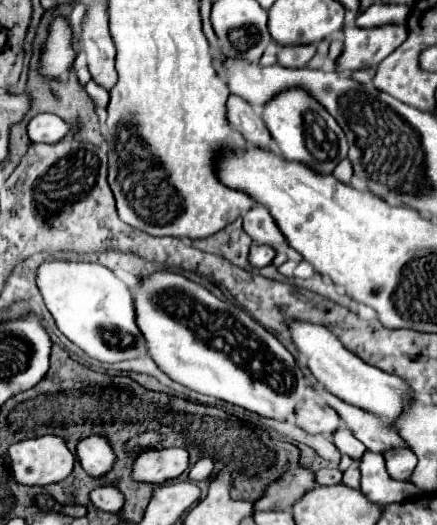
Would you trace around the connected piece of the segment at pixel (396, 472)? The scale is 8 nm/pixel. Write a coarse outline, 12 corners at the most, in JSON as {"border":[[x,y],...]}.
{"border":[[387,450],[389,476],[409,480],[417,458],[407,450]]}

